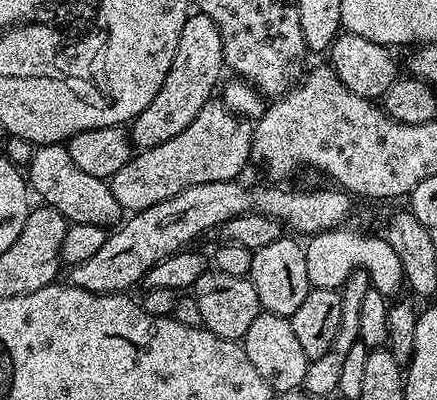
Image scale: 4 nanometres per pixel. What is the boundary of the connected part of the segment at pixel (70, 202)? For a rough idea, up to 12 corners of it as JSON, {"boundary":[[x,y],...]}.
{"boundary":[[65,143],[31,151],[28,184],[70,224],[123,219],[109,183]]}

